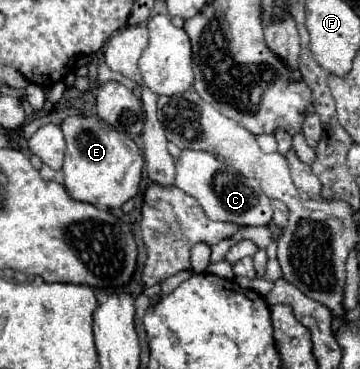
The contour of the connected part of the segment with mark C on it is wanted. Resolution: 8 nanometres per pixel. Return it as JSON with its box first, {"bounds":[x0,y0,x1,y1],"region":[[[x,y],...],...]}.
{"bounds":[175,149,273,227],"region":[[[183,149],[177,159],[177,177],[175,185],[195,197],[199,205],[205,209],[209,219],[215,221],[233,221],[245,227],[253,225],[269,225],[273,217],[271,199],[263,193],[261,183],[257,179],[247,179],[239,175],[233,167],[227,167],[219,163],[211,153],[207,151],[195,151],[195,149]]]}

